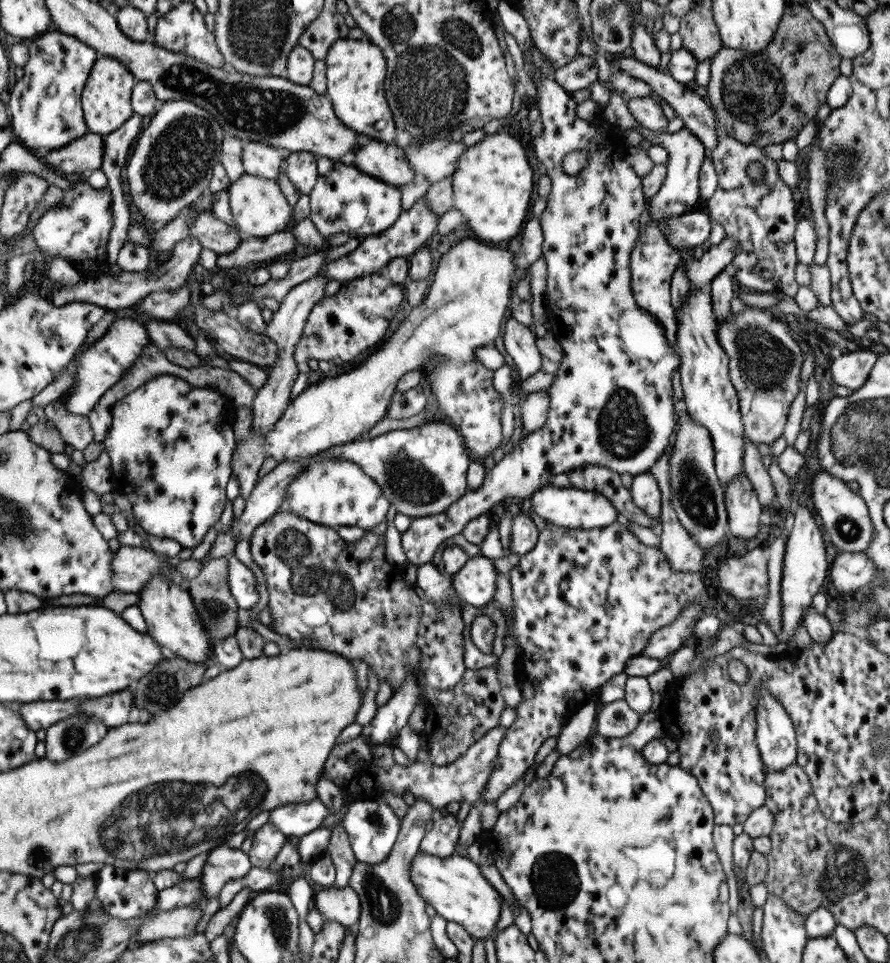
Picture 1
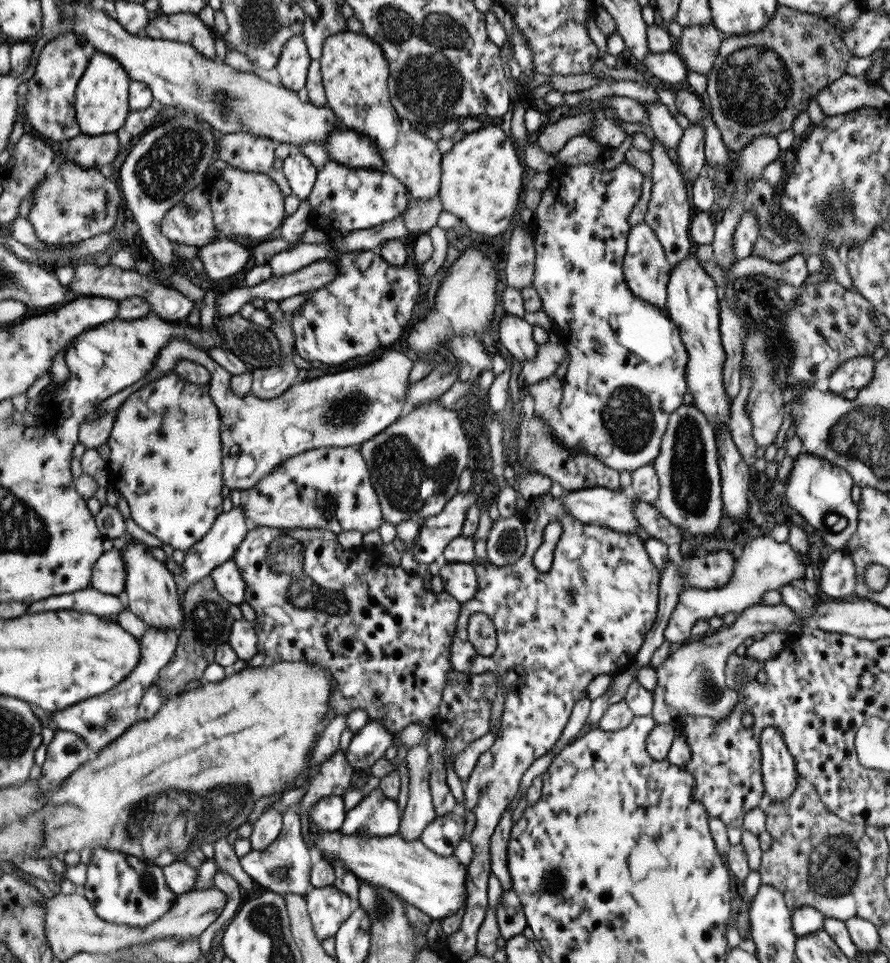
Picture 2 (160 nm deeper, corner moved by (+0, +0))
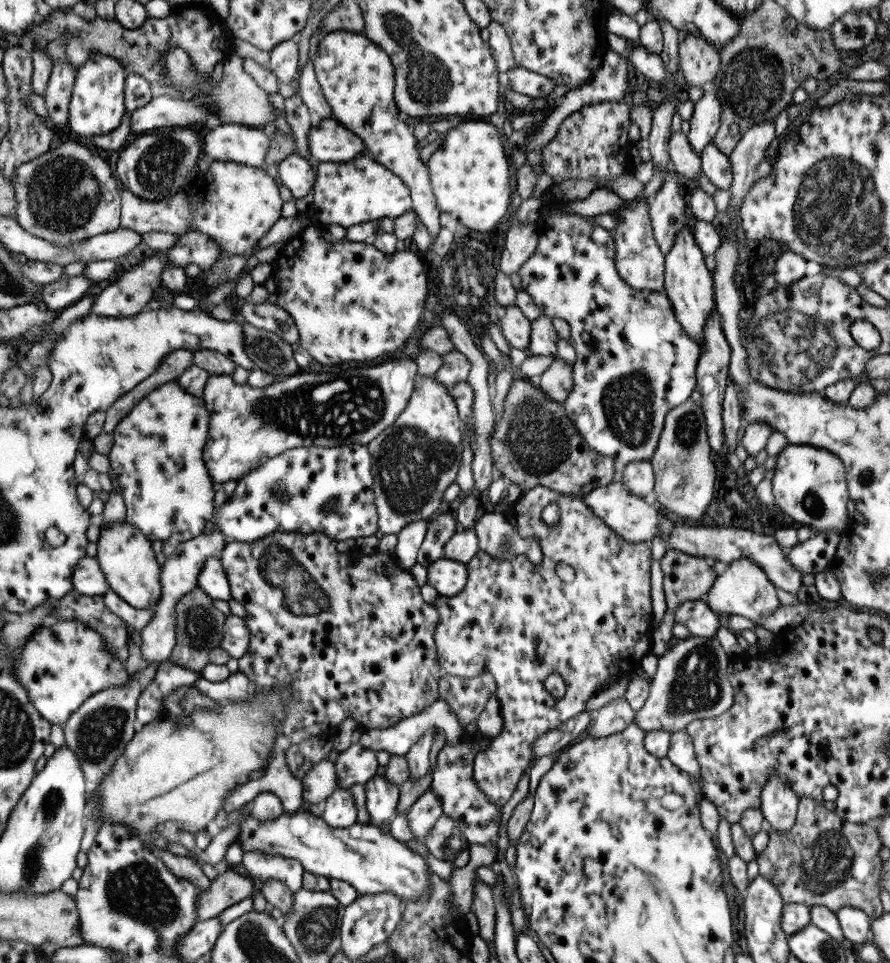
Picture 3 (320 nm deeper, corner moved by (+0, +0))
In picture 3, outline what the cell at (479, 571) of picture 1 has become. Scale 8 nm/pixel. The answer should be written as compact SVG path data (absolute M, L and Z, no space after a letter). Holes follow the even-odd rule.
M441 558L429 564L426 571L426 582L433 586L440 598L454 597L465 586L467 571L459 562Z

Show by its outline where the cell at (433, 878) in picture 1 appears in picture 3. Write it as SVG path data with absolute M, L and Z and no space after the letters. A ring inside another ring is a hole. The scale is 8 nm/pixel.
M299 810L292 813L282 812L277 818L258 821L251 815L239 821L236 840L241 850L245 852L263 852L264 854L278 854L285 858L296 860L303 867L304 872L310 872L327 879L337 879L350 884L359 895L381 894L391 892L402 902L419 900L419 897L429 896L427 863L421 855L413 853L401 841L394 839L391 834L381 831L373 824L353 823L347 828L330 827L321 817L313 815L311 811Z

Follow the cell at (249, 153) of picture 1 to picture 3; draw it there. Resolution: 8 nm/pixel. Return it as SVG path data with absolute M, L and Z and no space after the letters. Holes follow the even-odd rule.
M210 123L209 131L201 138L202 154L213 161L229 161L262 168L269 140L261 129L235 123Z

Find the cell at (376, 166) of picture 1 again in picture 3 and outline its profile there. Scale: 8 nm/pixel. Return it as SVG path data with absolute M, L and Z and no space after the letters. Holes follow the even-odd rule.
M323 119L311 124L306 135L307 150L318 162L350 161L354 156L366 153L362 140L334 119Z

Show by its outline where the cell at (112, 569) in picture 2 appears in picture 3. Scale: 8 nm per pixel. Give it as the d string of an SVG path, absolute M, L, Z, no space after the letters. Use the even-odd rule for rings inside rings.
M81 558L71 571L70 579L72 590L79 594L103 596L105 592L109 592L108 584L105 582L95 558Z

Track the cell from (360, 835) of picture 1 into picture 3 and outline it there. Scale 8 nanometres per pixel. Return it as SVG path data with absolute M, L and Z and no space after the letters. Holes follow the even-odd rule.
M373 775L363 784L365 810L375 825L390 821L397 806L398 786L391 784L383 775Z

